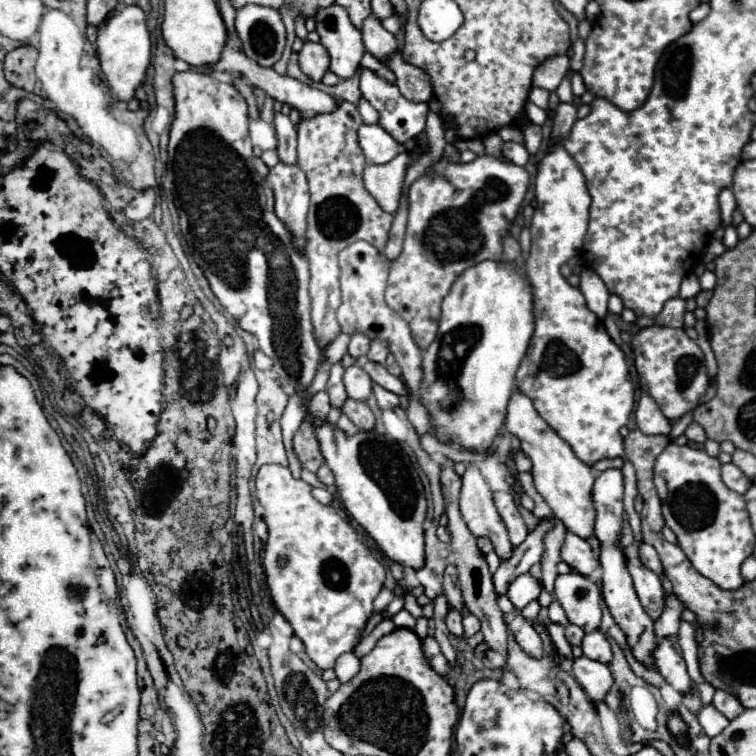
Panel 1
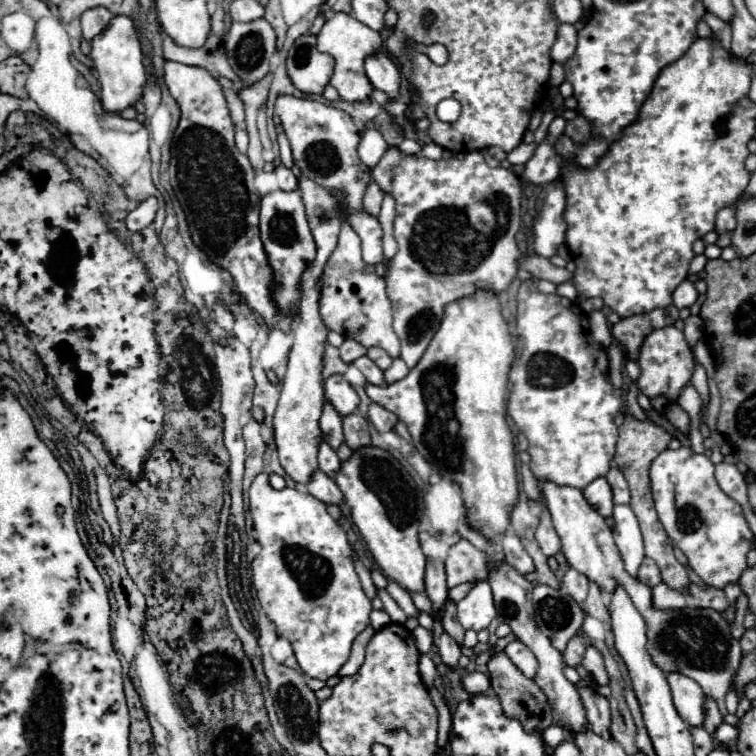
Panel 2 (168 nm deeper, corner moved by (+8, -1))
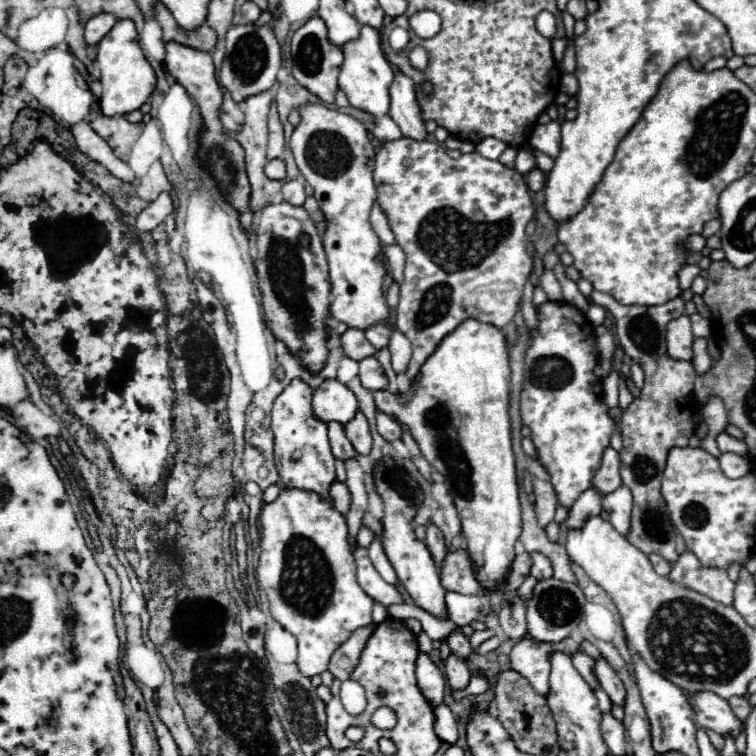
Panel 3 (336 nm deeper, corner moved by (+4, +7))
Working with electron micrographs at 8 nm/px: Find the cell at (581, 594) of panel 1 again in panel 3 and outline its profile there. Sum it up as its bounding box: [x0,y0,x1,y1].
[573,653,599,689]

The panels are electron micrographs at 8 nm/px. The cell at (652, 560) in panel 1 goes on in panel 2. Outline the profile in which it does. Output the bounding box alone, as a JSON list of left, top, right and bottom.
[639,557,661,587]

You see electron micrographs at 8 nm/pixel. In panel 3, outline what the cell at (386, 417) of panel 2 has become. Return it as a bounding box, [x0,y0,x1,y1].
[377,413,403,441]

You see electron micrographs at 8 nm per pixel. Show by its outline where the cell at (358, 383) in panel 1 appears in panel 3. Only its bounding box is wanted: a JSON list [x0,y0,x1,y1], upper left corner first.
[313,379,357,425]

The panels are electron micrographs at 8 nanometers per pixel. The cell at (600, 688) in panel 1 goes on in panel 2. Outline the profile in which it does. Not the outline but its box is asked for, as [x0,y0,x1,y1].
[577,681,611,735]

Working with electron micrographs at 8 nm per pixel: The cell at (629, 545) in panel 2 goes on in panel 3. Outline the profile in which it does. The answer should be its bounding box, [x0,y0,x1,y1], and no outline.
[603,485,633,535]

